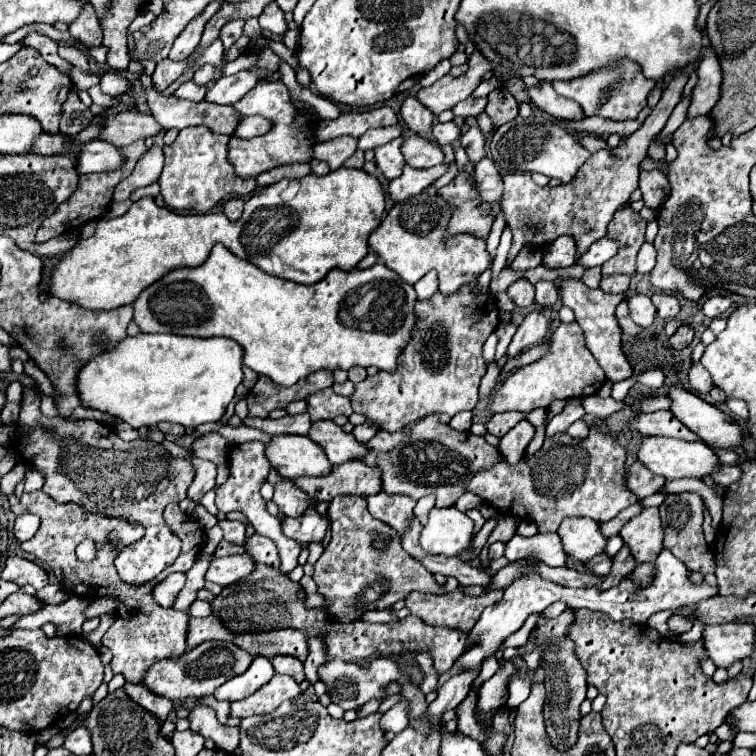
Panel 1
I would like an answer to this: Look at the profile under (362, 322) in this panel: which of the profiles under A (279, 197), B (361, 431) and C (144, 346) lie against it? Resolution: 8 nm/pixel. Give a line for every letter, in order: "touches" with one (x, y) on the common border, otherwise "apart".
A: touches (246, 260)
B: apart
C: touches (200, 337)

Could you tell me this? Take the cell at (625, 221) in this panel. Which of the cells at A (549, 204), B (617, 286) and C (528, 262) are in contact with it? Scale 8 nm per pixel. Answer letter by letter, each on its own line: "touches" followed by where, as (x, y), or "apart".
A: touches (612, 219)
B: touches (616, 274)
C: apart

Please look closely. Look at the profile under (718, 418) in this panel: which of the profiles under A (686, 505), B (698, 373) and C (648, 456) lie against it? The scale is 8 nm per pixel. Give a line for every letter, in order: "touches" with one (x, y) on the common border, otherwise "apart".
A: apart
B: touches (694, 391)
C: touches (705, 443)

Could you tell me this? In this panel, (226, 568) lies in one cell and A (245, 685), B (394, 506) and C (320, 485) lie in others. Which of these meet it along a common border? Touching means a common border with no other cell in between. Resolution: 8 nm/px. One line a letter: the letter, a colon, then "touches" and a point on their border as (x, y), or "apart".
A: apart
B: apart
C: apart

